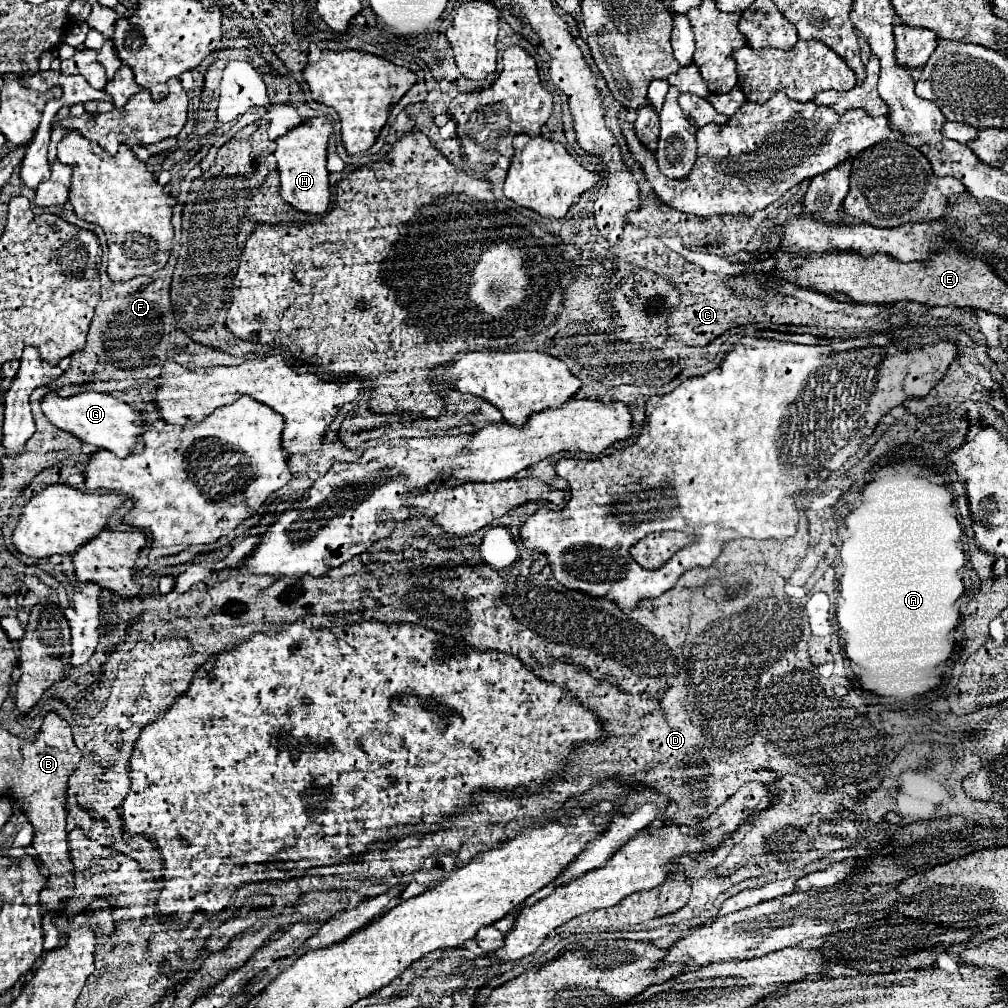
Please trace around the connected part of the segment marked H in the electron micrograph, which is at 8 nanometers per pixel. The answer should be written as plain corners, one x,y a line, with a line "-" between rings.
326,117
308,119
276,139
274,157
280,171
280,195
294,209
304,213
324,213
330,205
330,183
326,169
326,145
332,125

